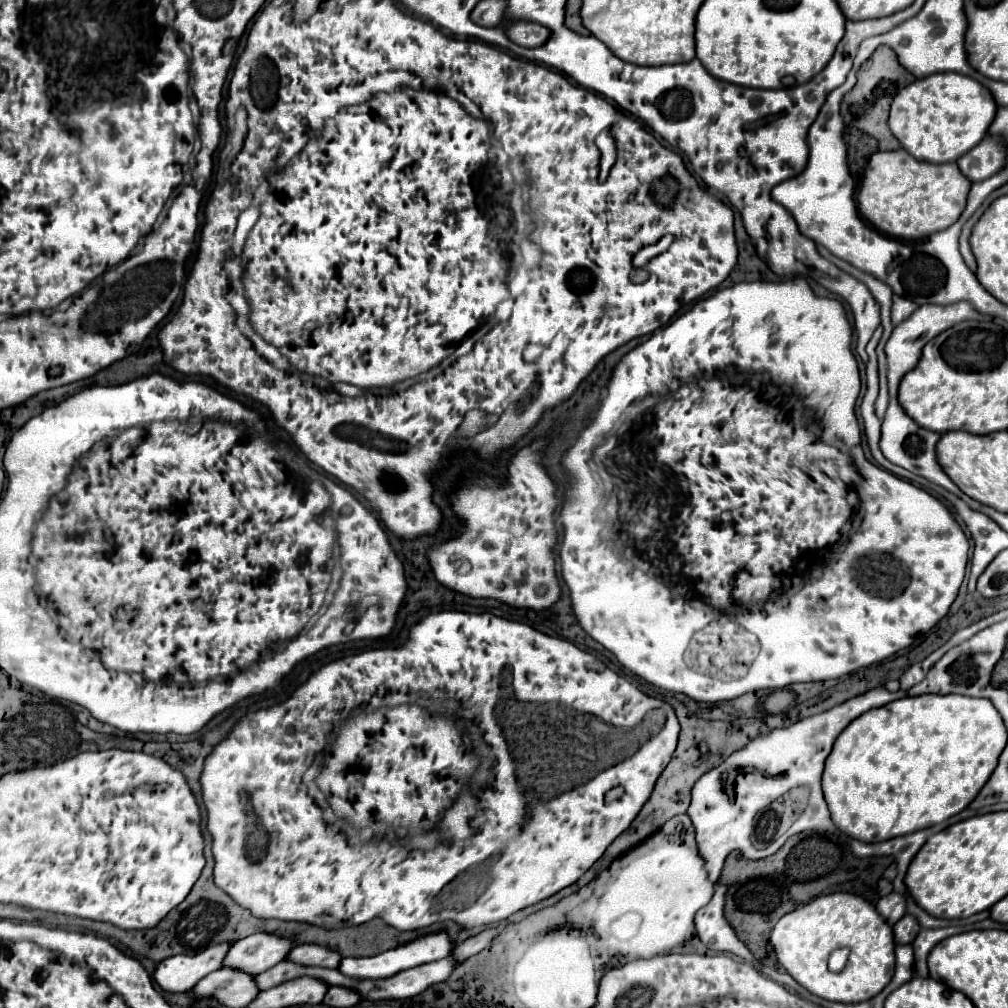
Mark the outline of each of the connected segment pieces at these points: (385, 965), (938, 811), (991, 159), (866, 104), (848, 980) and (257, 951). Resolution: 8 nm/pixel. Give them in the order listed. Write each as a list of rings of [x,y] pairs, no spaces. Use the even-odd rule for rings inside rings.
[[[439,931],[439,933],[429,933],[429,935],[423,935],[423,937],[417,937],[411,943],[399,945],[399,947],[389,949],[385,953],[379,953],[375,957],[345,957],[341,961],[341,965],[339,965],[339,971],[347,973],[351,977],[383,979],[383,977],[391,977],[393,973],[399,973],[403,969],[411,969],[411,967],[417,967],[417,965],[423,965],[423,963],[431,963],[431,961],[443,959],[443,957],[451,955],[453,949],[455,949],[455,943],[449,939],[449,935],[445,931]]]
[[[919,695],[871,709],[843,729],[825,761],[823,795],[831,819],[839,831],[865,843],[937,825],[977,797],[1005,743],[1003,719],[989,699]]]
[[[987,135],[975,149],[971,149],[971,153],[959,157],[957,167],[971,183],[989,179],[1005,167],[1003,141],[999,141],[999,137]]]
[[[879,47],[857,73],[857,85],[853,87],[853,91],[843,97],[843,103],[841,103],[843,121],[847,125],[853,125],[853,127],[861,129],[863,133],[875,137],[881,151],[899,149],[901,147],[899,141],[895,141],[893,133],[887,127],[887,113],[889,113],[889,105],[891,105],[893,97],[899,93],[899,87],[903,89],[907,83],[913,83],[913,81],[915,81],[915,77],[899,65],[895,51],[889,47]]]
[[[831,893],[831,895],[821,895],[815,897],[813,901],[799,905],[795,911],[783,915],[777,925],[771,929],[771,937],[769,937],[773,951],[779,959],[779,963],[787,969],[787,973],[801,983],[809,993],[823,997],[827,1001],[837,1001],[837,1003],[861,1003],[861,1001],[869,1001],[873,999],[877,993],[883,991],[883,987],[891,981],[893,971],[895,971],[895,941],[893,941],[893,931],[891,925],[887,925],[883,921],[883,917],[879,917],[879,913],[875,911],[875,907],[865,901],[859,895],[851,895],[851,893]],[[839,947],[849,947],[849,961],[845,971],[841,973],[831,973],[827,969],[827,957],[831,955],[831,951],[839,949]]]
[[[255,933],[251,937],[233,943],[233,949],[225,957],[225,965],[247,969],[247,973],[263,973],[283,961],[295,947],[291,939],[277,937],[273,933]]]

